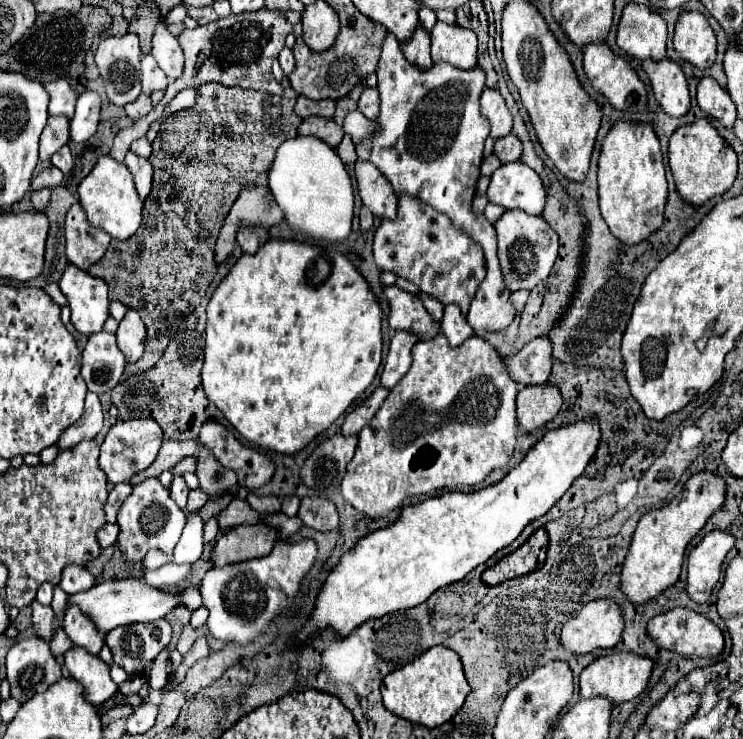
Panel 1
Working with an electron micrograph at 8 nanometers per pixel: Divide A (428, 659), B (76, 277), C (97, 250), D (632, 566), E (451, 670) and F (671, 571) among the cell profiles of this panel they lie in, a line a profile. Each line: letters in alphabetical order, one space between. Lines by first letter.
A E
B
C
D F

